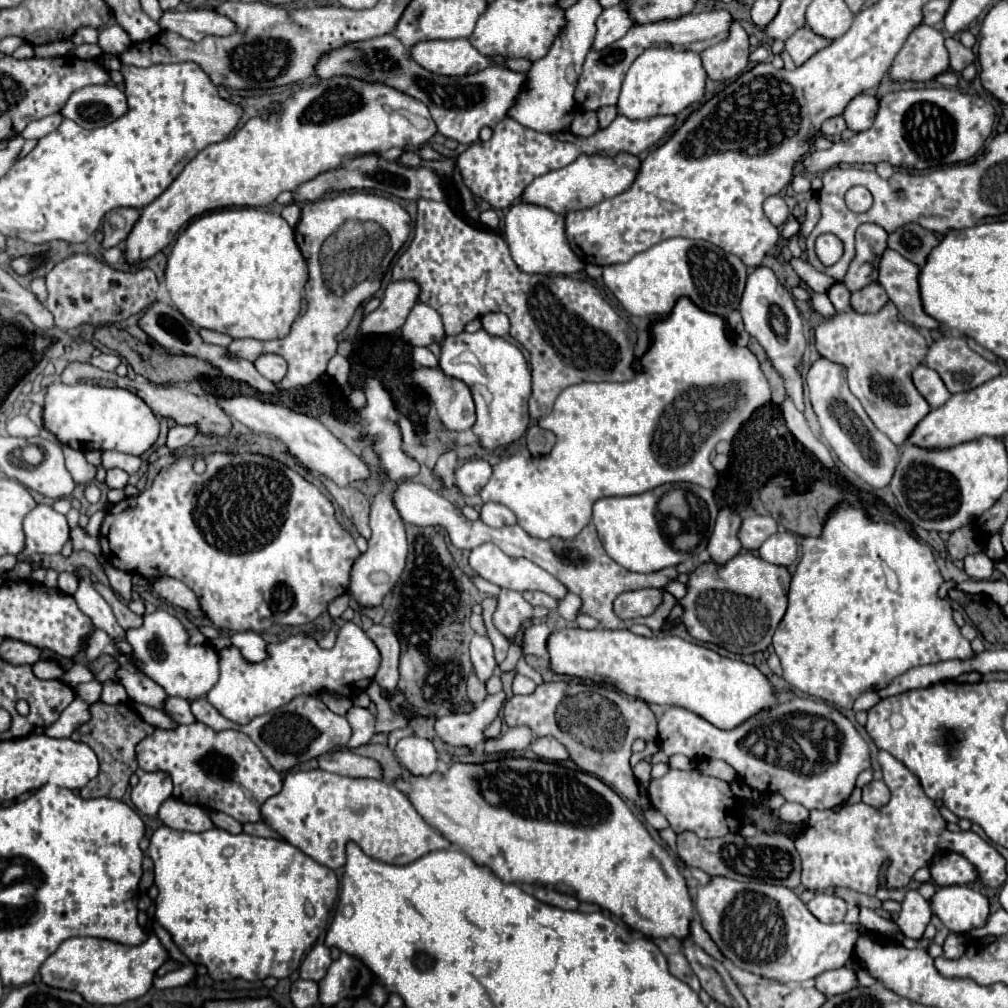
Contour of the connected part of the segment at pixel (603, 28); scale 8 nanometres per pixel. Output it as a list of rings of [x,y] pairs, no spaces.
[[[612,6],[606,8],[598,22],[596,22],[596,36],[594,36],[594,44],[592,50],[604,50],[606,46],[610,46],[612,42],[620,40],[632,26],[632,20],[628,16],[628,12],[622,6]]]

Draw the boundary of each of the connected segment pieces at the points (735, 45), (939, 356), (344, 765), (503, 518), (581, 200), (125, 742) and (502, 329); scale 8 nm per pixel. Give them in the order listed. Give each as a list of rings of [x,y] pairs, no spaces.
[[[734,22],[728,40],[702,52],[702,64],[710,80],[730,80],[746,72],[748,56],[748,34]]]
[[[944,336],[940,340],[936,340],[926,354],[926,366],[936,370],[940,374],[940,378],[944,380],[946,388],[956,394],[956,392],[966,392],[972,390],[992,378],[996,378],[1000,374],[1000,366],[996,362],[990,362],[986,358],[982,358],[978,352],[970,350],[966,340],[960,336]]]
[[[332,752],[318,758],[318,764],[326,772],[334,772],[348,778],[374,778],[382,780],[382,766],[366,756],[354,752]]]
[[[486,502],[480,508],[480,520],[492,528],[502,528],[508,524],[516,524],[516,516],[512,514],[512,510],[504,504],[498,502]]]
[[[582,154],[572,164],[564,166],[560,170],[552,170],[548,174],[542,174],[536,180],[532,180],[526,186],[526,190],[522,192],[520,200],[528,202],[528,204],[544,206],[556,214],[566,216],[570,210],[592,208],[598,202],[624,192],[632,184],[638,168],[640,168],[640,162],[632,154],[618,154],[616,158]]]
[[[94,702],[90,706],[90,722],[82,724],[70,738],[88,744],[98,760],[100,760],[100,772],[98,776],[88,782],[82,790],[80,796],[82,798],[98,798],[98,796],[106,796],[106,798],[122,798],[126,788],[128,788],[128,780],[130,776],[138,770],[138,758],[136,758],[136,744],[140,744],[144,738],[148,738],[154,732],[154,726],[150,726],[148,722],[144,722],[138,712],[134,708],[130,708],[128,704],[104,704],[104,702]]]
[[[486,314],[486,316],[482,316],[482,328],[490,336],[506,336],[510,322],[504,314]]]

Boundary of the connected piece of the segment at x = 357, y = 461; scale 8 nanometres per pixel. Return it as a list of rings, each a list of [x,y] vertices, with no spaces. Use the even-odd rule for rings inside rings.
[[[236,396],[230,400],[220,398],[218,404],[238,422],[242,422],[244,426],[248,426],[252,432],[260,432],[260,434],[268,434],[272,438],[278,438],[286,444],[286,448],[310,470],[320,472],[322,476],[334,480],[338,486],[346,486],[346,482],[356,482],[356,480],[368,480],[368,464],[356,456],[348,446],[344,446],[322,422],[318,422],[316,418],[304,416],[304,414],[296,414],[284,406],[278,404],[266,404],[258,398],[250,398],[250,396]]]

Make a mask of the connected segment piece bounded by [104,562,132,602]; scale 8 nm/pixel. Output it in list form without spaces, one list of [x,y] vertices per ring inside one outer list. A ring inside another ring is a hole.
[[[108,562],[104,564],[104,570],[106,570],[106,576],[108,576],[108,580],[110,580],[112,590],[114,590],[120,598],[124,598],[126,602],[130,602],[130,600],[132,600],[132,576],[130,576],[128,572],[124,572],[124,570],[116,570],[116,568],[110,566]]]

